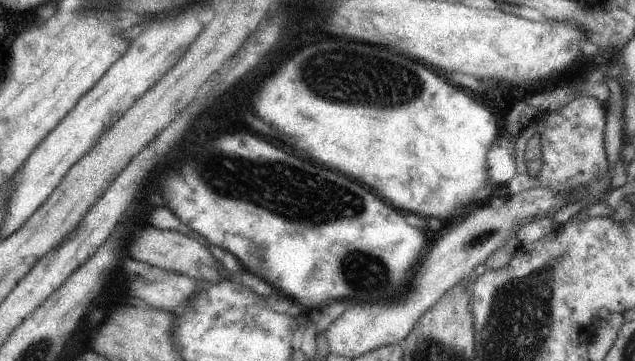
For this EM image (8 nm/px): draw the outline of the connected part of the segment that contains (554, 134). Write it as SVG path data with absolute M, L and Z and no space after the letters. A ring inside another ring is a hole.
M580 95L570 100L559 110L538 116L536 122L527 124L520 130L514 146L514 162L516 172L505 185L510 196L534 188L544 187L553 191L574 191L584 187L596 177L607 172L606 153L604 153L604 115L606 104L595 97ZM531 136L538 136L540 142L540 170L534 178L530 178L524 164L524 148Z

